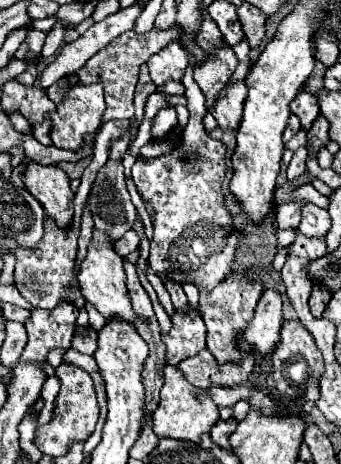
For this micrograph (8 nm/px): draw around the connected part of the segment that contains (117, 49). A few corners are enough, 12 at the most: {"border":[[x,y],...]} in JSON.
{"border":[[184,30],[124,32],[74,72],[102,84],[104,120],[134,118],[138,68]]}

